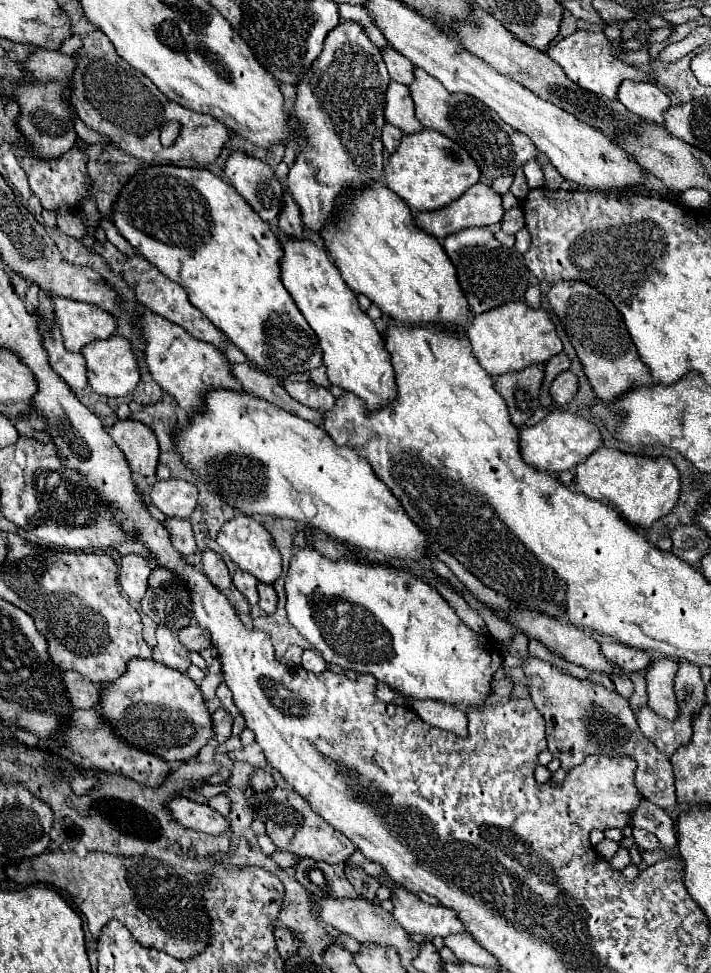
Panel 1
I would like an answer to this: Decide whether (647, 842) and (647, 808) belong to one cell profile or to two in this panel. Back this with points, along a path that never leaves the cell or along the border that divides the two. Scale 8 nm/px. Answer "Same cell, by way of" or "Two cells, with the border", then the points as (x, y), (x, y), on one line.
Two cells, with the border (631, 826), (640, 827), (640, 829), (649, 831), (651, 834), (654, 834), (658, 838), (661, 848)

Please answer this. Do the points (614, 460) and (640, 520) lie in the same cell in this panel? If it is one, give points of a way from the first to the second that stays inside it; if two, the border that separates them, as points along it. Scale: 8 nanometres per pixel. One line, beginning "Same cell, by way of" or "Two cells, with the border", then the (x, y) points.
Same cell, by way of (624, 484)

